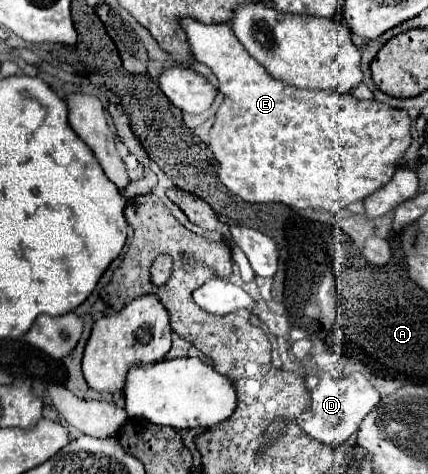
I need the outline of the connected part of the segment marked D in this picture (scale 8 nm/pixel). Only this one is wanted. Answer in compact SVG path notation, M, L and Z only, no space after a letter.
M323 373L319 377L319 385L311 391L311 405L307 411L303 411L297 419L297 425L313 439L327 443L331 447L337 447L339 443L345 443L361 425L363 417L379 403L377 389L361 375L351 373L349 377L335 379L329 373Z

